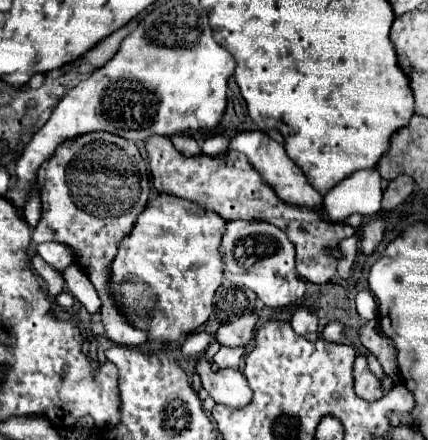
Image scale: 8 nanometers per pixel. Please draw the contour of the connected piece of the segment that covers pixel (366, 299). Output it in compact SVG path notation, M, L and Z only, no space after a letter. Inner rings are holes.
M360 291L358 294L358 301L356 302L356 309L364 320L374 320L376 318L376 302L374 296L366 291Z

